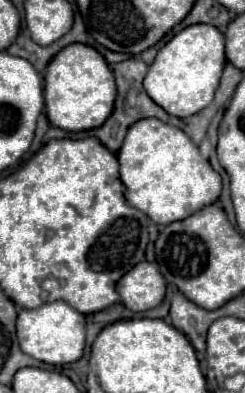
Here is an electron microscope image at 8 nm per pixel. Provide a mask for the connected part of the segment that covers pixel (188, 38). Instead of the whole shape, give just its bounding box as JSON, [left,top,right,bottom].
[143,25,225,117]

